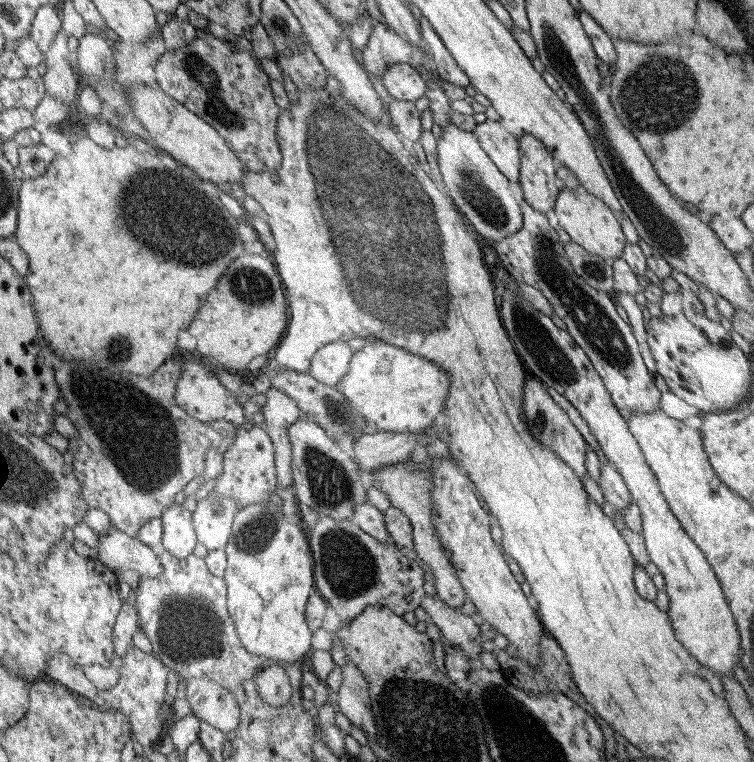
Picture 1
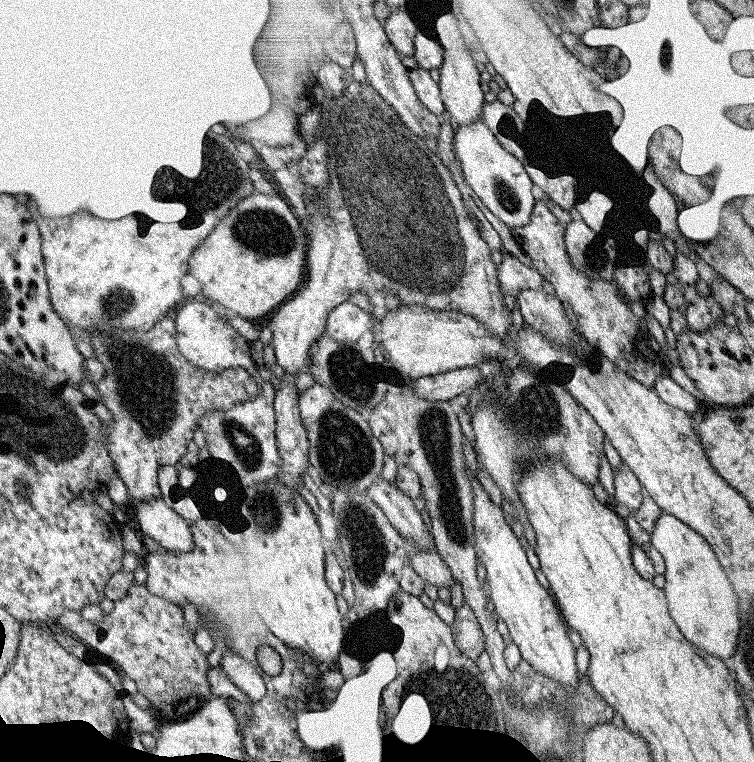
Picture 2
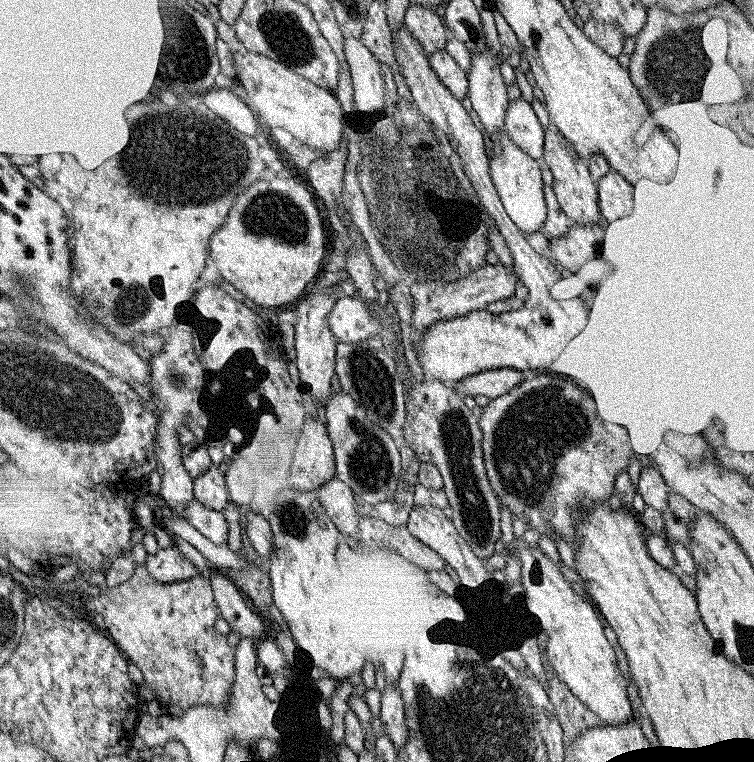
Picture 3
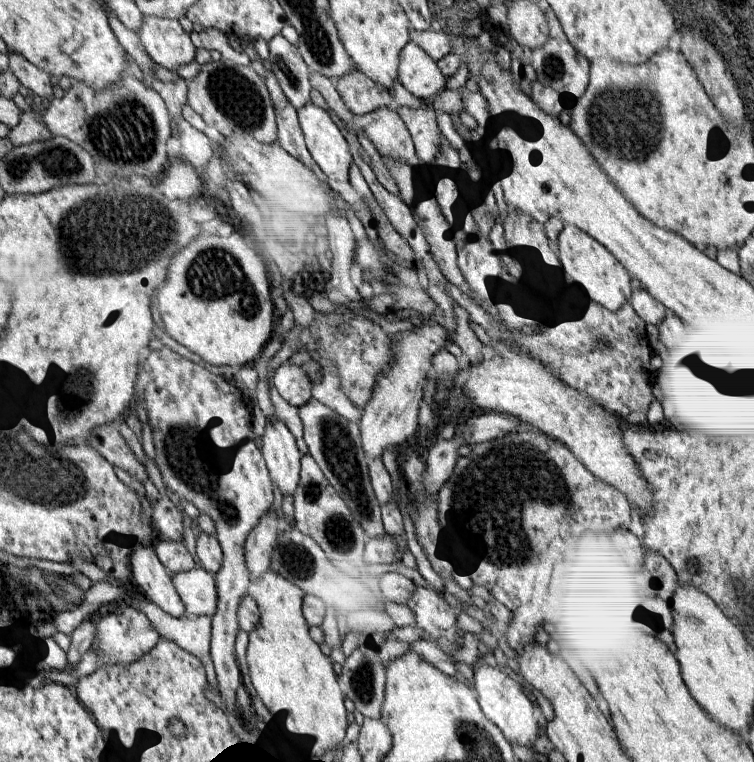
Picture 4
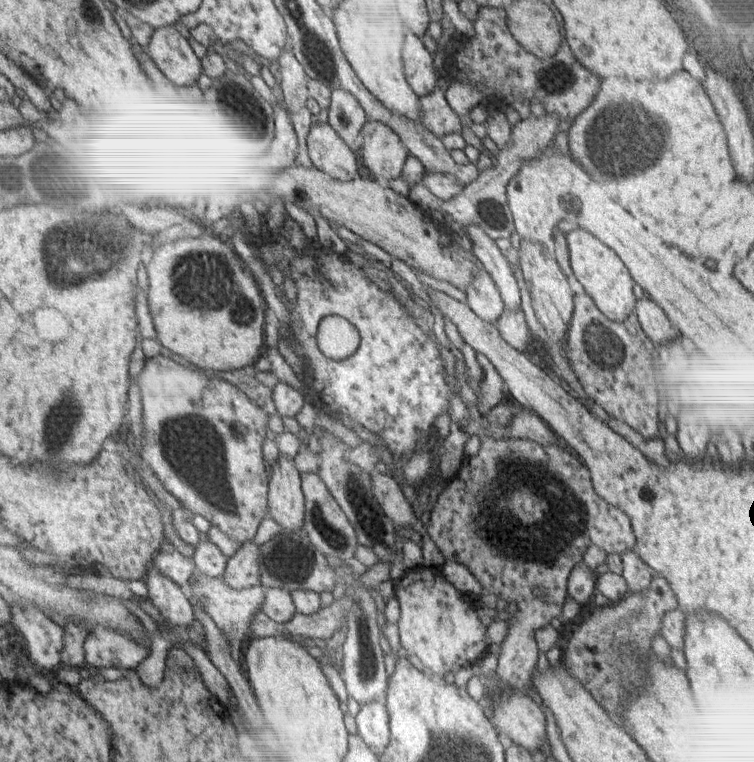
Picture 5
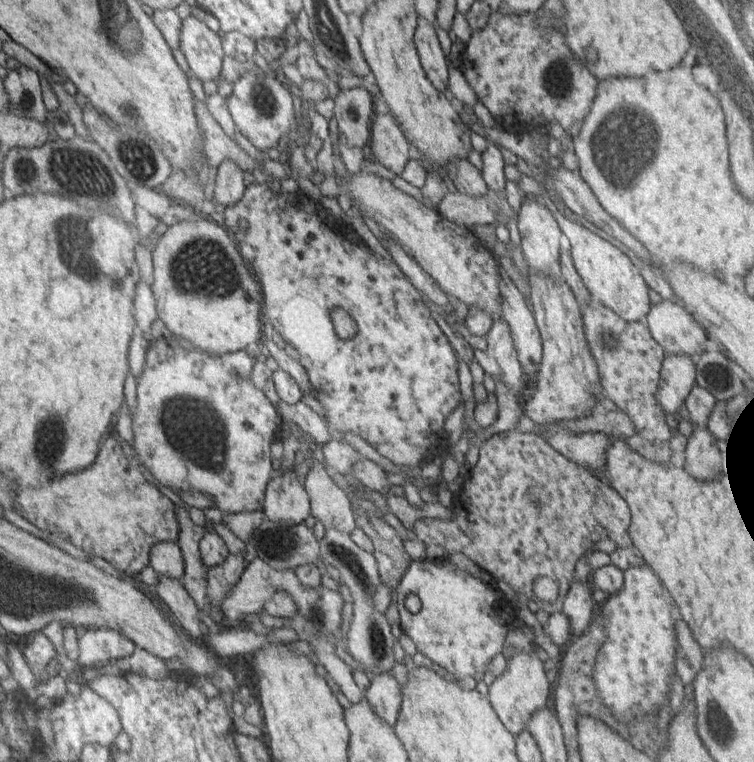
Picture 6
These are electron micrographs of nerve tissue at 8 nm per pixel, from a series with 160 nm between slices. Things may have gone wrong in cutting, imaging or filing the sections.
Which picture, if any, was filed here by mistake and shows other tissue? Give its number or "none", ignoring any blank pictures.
none

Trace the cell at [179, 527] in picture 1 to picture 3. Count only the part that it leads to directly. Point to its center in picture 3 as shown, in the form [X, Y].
[209, 488]

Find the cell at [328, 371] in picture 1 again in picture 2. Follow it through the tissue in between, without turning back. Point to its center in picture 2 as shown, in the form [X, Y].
[346, 321]

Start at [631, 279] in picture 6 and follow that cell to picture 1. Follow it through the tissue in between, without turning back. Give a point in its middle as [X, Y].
[588, 221]

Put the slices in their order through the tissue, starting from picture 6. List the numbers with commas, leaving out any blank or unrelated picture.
6, 5, 4, 3, 2, 1

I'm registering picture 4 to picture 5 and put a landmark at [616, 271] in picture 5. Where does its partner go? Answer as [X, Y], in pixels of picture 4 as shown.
[615, 273]

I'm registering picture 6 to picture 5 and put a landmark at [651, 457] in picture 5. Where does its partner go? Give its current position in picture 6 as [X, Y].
[655, 438]

